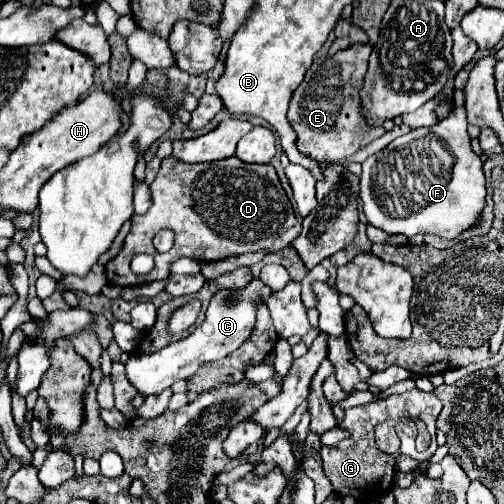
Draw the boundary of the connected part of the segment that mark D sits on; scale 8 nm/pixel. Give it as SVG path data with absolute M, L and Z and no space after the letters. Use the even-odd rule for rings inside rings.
M170 156L162 160L158 176L150 184L150 194L152 206L146 214L132 216L132 230L124 238L122 250L106 264L106 278L112 286L126 288L166 280L170 276L170 264L178 258L218 262L258 250L274 254L286 248L302 230L272 164L246 164L236 156L220 162L184 164ZM174 220L178 220L178 232L174 232L176 240L172 250L166 254L154 252L154 234L164 228L172 230ZM140 252L152 254L156 260L156 268L146 276L130 272L130 260Z

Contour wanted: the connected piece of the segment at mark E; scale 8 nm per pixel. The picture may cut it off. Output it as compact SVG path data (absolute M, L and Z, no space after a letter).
M372 42L352 44L346 50L336 52L334 56L314 60L310 70L306 72L306 78L296 88L288 108L288 122L298 134L296 144L304 156L310 156L318 162L348 158L386 132L382 126L364 128L360 104L356 104L356 92L360 90L360 84L364 80L370 52Z

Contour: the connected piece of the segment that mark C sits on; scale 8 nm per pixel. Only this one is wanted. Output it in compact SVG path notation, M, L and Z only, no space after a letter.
M252 280L242 290L234 290L234 292L220 290L220 292L216 292L210 300L204 322L188 338L172 342L154 354L130 354L128 356L128 360L124 364L128 382L142 396L160 394L162 390L170 388L174 382L186 380L188 376L192 376L200 368L200 364L228 356L244 340L248 340L248 336L254 328L254 322L256 322L256 308L260 302L268 300L268 294L272 294L272 290L266 284L262 284L260 280Z

